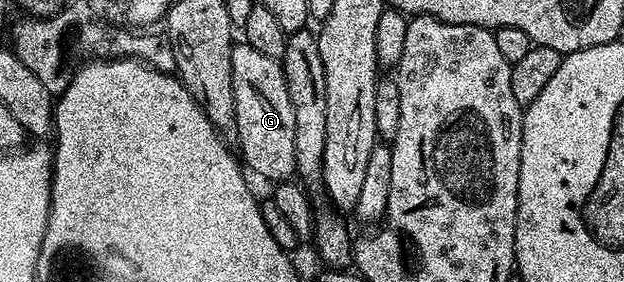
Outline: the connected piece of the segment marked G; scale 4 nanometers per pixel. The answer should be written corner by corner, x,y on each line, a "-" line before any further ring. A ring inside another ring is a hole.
240,41
232,48
230,69
234,109
237,111
238,151
241,151
243,166
253,176
261,175
275,181
291,180
296,175
294,105
290,105
283,66
277,60
258,53
258,49
249,43

